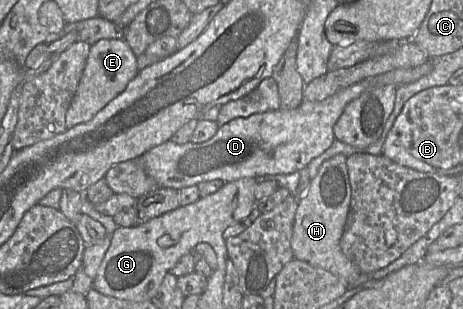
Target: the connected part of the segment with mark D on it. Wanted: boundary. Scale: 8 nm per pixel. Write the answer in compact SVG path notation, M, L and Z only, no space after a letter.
M428 60L414 68L396 69L370 80L360 81L320 102L302 101L294 109L279 108L246 118L235 118L220 126L216 134L205 142L177 144L169 140L148 150L137 160L157 187L175 190L212 180L227 183L241 178L298 172L332 145L335 140L335 123L345 107L366 89L370 86L401 86L413 83L431 70L432 65Z

